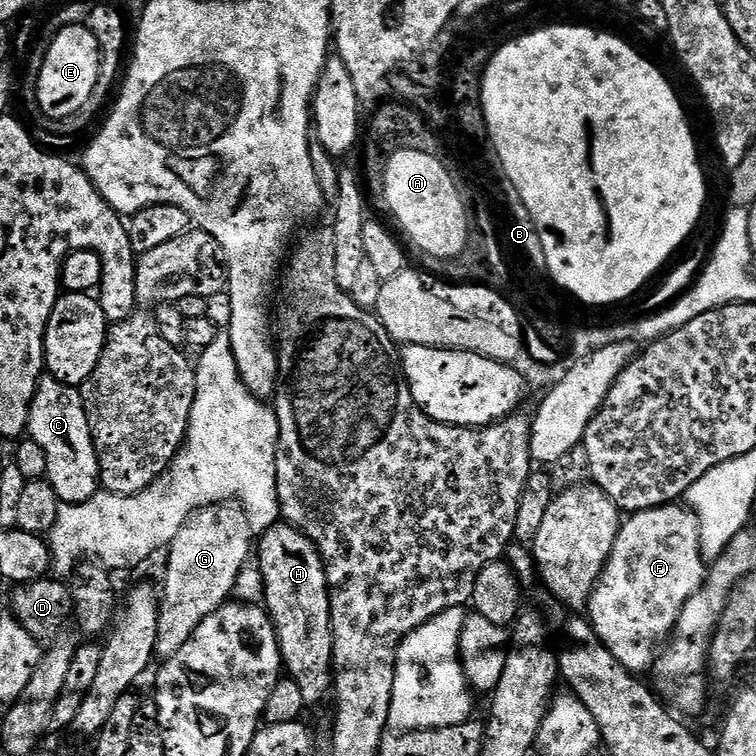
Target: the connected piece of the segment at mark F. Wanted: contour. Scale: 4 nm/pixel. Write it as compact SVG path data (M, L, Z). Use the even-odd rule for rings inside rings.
M680 506L651 508L629 515L621 523L620 536L586 609L596 635L633 674L644 674L653 667L656 644L663 645L671 637L684 604L704 586L706 561L700 552L699 521L687 507L676 507Z

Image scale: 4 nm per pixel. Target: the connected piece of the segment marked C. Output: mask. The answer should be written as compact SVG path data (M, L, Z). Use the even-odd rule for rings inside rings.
M45 375L36 388L36 397L30 410L27 435L42 450L46 450L47 480L56 492L57 501L65 504L81 504L96 495L101 487L100 463L90 434L90 422L86 418L84 399L73 385Z

